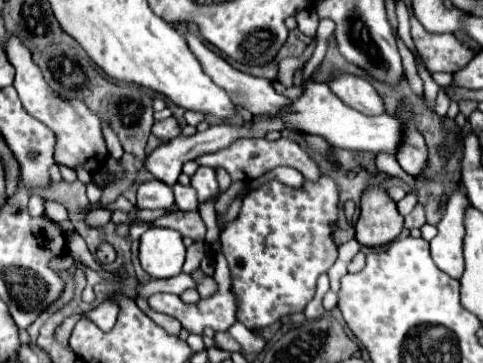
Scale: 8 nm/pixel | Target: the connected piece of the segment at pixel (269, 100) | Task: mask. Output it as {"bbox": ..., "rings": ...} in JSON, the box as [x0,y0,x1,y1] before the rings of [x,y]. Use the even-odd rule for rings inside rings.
{"bbox":[173,23,291,117],"rings":[[[175,23],[173,27],[179,31],[179,35],[185,37],[185,41],[187,41],[191,53],[195,53],[197,61],[203,65],[203,71],[215,81],[215,85],[219,85],[219,87],[231,97],[233,103],[245,107],[251,115],[255,115],[255,117],[259,117],[261,113],[271,113],[271,115],[275,115],[281,107],[285,107],[285,105],[291,103],[291,99],[287,99],[287,97],[275,93],[275,89],[271,87],[271,83],[269,83],[267,79],[247,75],[247,73],[235,69],[231,63],[227,63],[227,59],[223,59],[223,57],[221,57],[219,53],[215,53],[213,49],[209,49],[209,47],[199,39],[199,35],[193,35],[193,33],[187,29],[187,23]]]}

